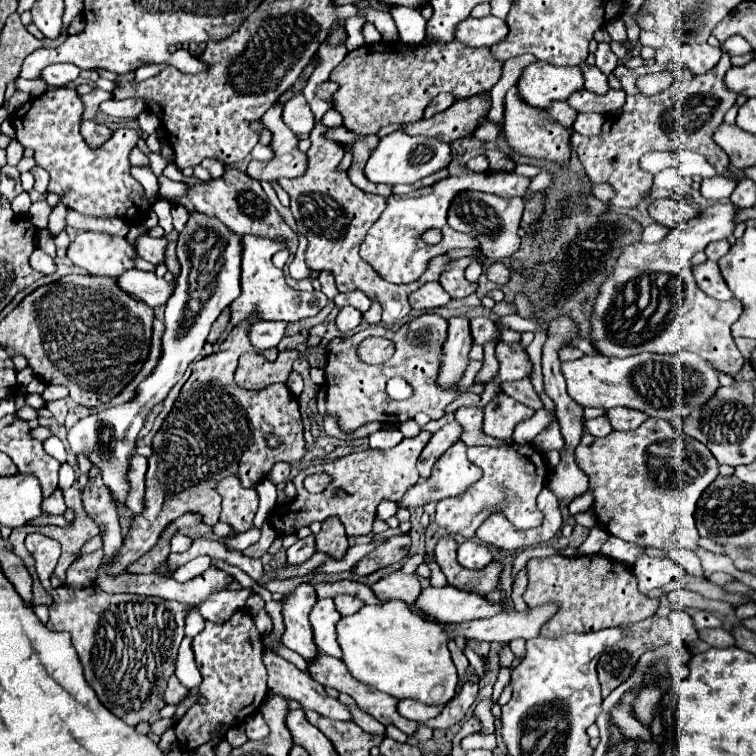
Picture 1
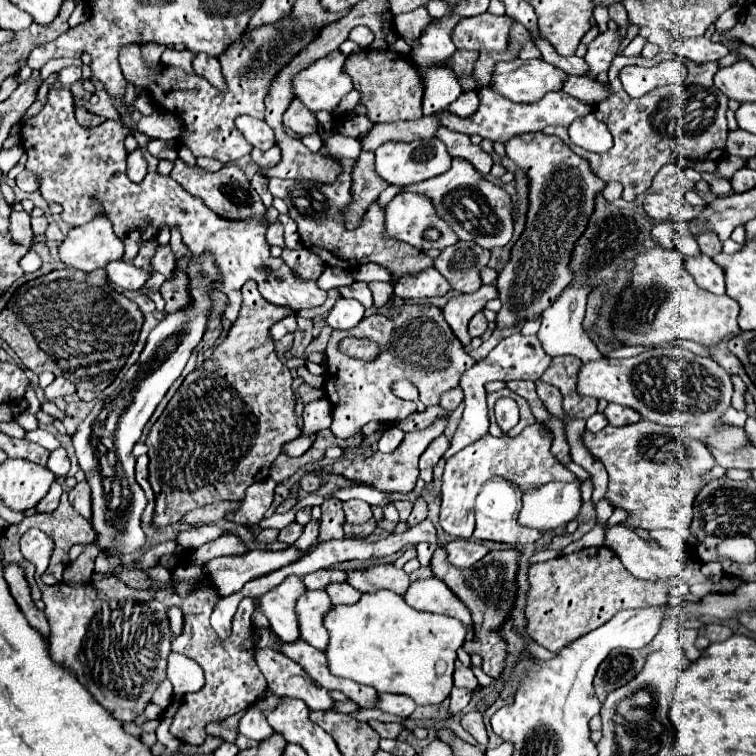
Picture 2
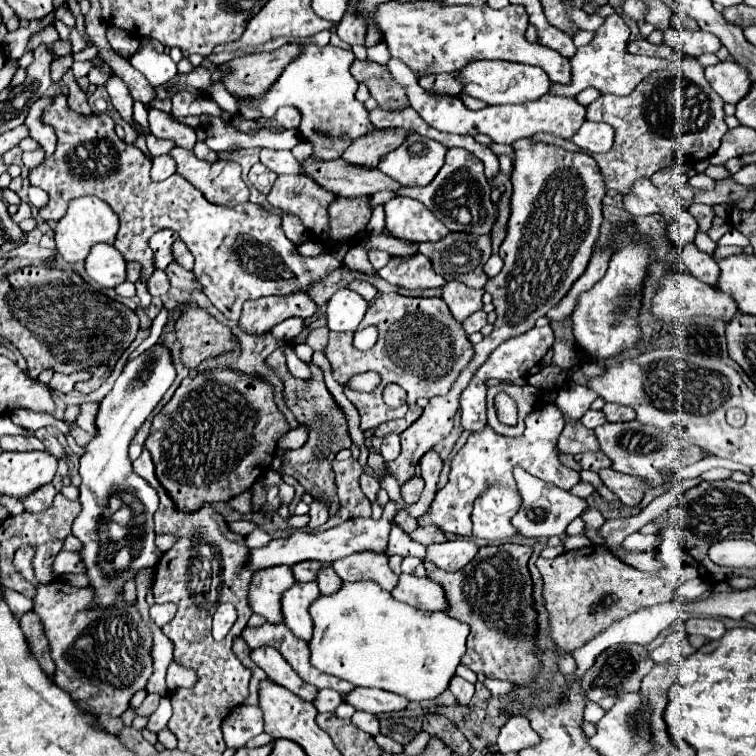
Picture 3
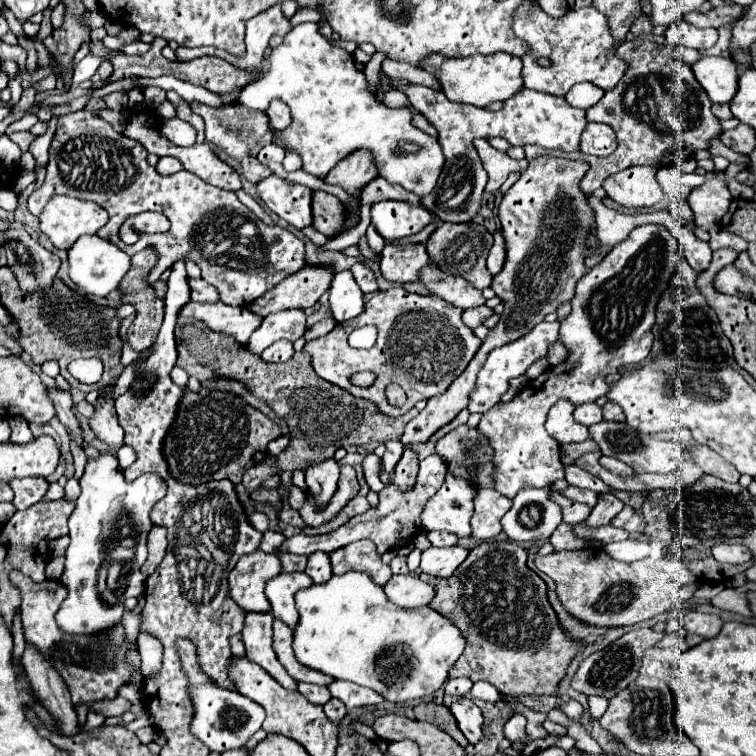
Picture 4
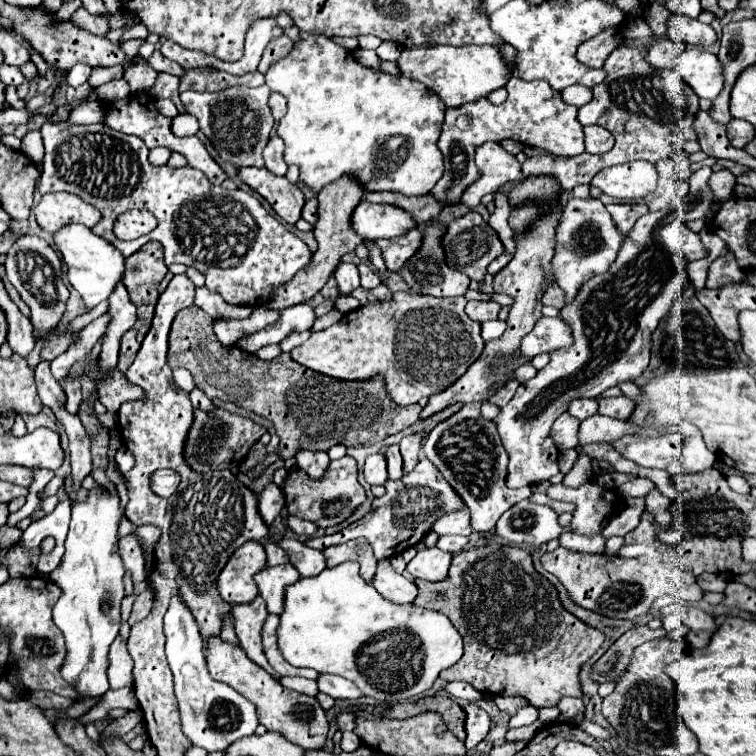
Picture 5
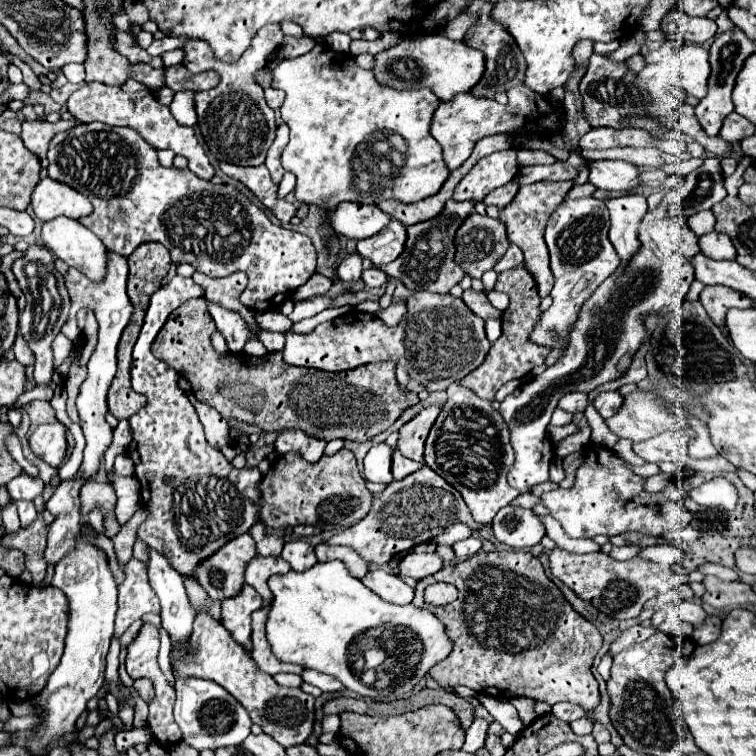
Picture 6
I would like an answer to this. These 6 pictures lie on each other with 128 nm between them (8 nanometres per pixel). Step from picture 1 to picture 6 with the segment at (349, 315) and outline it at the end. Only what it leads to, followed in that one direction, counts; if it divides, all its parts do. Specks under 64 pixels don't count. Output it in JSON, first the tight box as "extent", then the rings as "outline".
{"extent":[336,252,362,282],"outline":[[[346,252],[344,258],[342,258],[342,262],[338,264],[336,272],[346,282],[358,280],[360,274],[362,274],[362,256],[358,252]]]}

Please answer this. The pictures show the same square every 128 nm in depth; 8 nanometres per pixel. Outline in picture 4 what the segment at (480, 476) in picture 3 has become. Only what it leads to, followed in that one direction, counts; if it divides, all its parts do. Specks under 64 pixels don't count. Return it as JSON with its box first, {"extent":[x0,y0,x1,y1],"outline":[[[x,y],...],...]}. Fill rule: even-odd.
{"extent":[422,224,680,538],"outline":[[[644,224],[636,226],[626,240],[616,244],[600,264],[576,282],[572,312],[560,326],[560,342],[568,350],[566,360],[544,370],[536,380],[526,384],[514,400],[490,408],[478,424],[480,432],[492,440],[498,468],[494,484],[504,496],[514,498],[520,488],[542,488],[564,478],[560,444],[556,444],[556,440],[552,440],[544,430],[548,410],[558,400],[598,400],[610,390],[606,384],[608,374],[630,364],[636,366],[650,354],[656,304],[678,272],[680,262],[680,242],[670,234],[670,230],[662,224]],[[446,474],[446,482],[436,492],[436,496],[428,500],[422,512],[422,528],[426,532],[446,530],[460,538],[470,536],[470,518],[474,512],[472,498],[474,492],[470,484]]]}

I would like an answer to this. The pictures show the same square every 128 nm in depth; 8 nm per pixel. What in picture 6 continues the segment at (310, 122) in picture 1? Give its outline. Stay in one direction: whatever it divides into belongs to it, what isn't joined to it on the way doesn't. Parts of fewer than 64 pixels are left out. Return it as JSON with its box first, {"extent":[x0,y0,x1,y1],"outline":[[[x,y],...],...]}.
{"extent":[264,88,284,108],"outline":[[[266,88],[264,90],[264,94],[266,94],[266,102],[268,102],[268,106],[270,108],[280,108],[282,106],[282,102],[284,102],[284,92],[282,90],[276,90],[276,88]]]}

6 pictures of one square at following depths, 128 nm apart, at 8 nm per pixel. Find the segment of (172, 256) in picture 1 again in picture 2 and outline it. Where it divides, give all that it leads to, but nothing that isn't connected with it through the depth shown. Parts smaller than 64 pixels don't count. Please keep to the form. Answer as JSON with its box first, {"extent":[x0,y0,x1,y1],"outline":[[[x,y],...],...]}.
{"extent":[160,266,192,312],"outline":[[[180,266],[176,268],[176,276],[172,276],[172,280],[166,280],[162,284],[160,294],[166,302],[168,312],[178,312],[180,308],[188,308],[188,304],[192,302],[192,286],[188,276],[180,270]]]}

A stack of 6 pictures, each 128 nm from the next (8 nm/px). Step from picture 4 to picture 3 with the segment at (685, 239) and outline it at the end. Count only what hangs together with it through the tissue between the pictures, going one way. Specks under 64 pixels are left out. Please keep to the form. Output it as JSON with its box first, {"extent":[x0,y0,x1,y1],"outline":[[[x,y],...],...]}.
{"extent":[680,244,720,284],"outline":[[[688,244],[686,248],[683,248],[680,253],[680,260],[690,270],[690,274],[694,278],[698,278],[706,284],[716,284],[718,274],[720,274],[718,264],[710,254],[698,250],[696,244]]]}

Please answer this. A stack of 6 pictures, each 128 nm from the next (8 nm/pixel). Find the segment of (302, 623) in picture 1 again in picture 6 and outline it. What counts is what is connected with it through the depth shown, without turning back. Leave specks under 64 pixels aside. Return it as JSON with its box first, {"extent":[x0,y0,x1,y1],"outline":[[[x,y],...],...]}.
{"extent":[194,534,256,600],"outline":[[[240,534],[202,560],[194,570],[194,580],[212,600],[224,600],[236,594],[240,584],[244,584],[244,564],[250,560],[250,556],[256,556],[252,536]]]}

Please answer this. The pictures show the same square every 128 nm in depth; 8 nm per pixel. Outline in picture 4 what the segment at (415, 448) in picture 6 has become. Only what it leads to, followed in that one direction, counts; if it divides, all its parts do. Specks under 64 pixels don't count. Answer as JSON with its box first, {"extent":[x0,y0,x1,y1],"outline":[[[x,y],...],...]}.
{"extent":[392,448,418,490],"outline":[[[406,448],[402,460],[398,462],[398,466],[396,466],[396,470],[394,470],[392,480],[394,480],[400,488],[408,490],[408,488],[412,488],[412,484],[414,484],[414,480],[416,480],[416,472],[418,472],[418,454],[416,454],[412,448]]]}

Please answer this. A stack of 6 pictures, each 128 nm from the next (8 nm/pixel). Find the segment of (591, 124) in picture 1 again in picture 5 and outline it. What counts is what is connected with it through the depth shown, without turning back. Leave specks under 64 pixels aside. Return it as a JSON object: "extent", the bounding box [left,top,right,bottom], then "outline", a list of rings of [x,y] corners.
{"extent":[584,126,614,154],"outline":[[[586,126],[584,142],[586,142],[586,152],[604,154],[614,146],[614,136],[602,126]]]}

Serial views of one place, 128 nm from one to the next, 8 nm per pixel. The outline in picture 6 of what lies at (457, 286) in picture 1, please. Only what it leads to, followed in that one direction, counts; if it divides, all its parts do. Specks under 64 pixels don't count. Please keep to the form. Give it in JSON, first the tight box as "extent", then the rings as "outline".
{"extent":[454,214,508,278],"outline":[[[470,214],[460,226],[454,238],[456,262],[472,278],[482,278],[486,270],[492,270],[508,248],[506,226],[490,216]]]}

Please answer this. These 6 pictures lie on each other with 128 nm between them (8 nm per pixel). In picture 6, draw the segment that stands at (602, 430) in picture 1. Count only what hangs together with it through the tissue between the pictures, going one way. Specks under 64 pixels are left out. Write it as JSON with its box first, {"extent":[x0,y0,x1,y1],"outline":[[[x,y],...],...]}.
{"extent":[558,392,588,414],"outline":[[[568,392],[568,394],[564,394],[560,398],[558,408],[574,414],[574,412],[584,412],[586,404],[588,404],[588,394],[584,394],[584,392]]]}

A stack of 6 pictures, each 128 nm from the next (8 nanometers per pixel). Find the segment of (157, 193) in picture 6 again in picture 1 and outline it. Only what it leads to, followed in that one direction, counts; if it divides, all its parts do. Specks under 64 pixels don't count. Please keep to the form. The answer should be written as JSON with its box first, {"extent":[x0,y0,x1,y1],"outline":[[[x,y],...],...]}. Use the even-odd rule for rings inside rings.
{"extent":[14,86,328,324],"outline":[[[62,86],[48,88],[44,94],[30,98],[14,114],[16,140],[24,148],[32,148],[36,164],[48,170],[50,174],[48,192],[58,194],[64,206],[80,214],[96,218],[122,218],[130,224],[140,224],[158,198],[166,198],[168,202],[178,202],[182,198],[184,194],[182,182],[172,182],[166,176],[160,176],[158,196],[146,198],[142,186],[130,176],[128,154],[138,142],[140,132],[132,128],[118,128],[102,146],[88,148],[86,140],[80,134],[82,110],[84,106],[76,94],[76,88]],[[246,234],[240,238],[240,246],[242,246],[242,260],[240,260],[240,298],[236,298],[230,304],[232,310],[232,324],[238,324],[240,320],[244,320],[246,316],[250,316],[250,312],[254,308],[258,308],[264,316],[264,320],[284,320],[284,322],[296,322],[308,316],[316,316],[328,302],[328,298],[321,291],[313,290],[311,292],[292,290],[286,280],[284,280],[284,272],[280,268],[276,268],[272,264],[272,254],[276,252],[276,244],[270,238],[262,238],[262,236],[252,236]]]}

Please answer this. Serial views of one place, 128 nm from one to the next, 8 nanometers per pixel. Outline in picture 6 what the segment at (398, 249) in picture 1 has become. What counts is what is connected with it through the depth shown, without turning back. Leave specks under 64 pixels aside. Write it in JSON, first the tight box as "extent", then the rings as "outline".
{"extent":[328,202,390,240],"outline":[[[344,202],[328,212],[328,220],[336,234],[352,240],[362,240],[378,234],[390,218],[378,206],[366,206],[356,202]]]}

